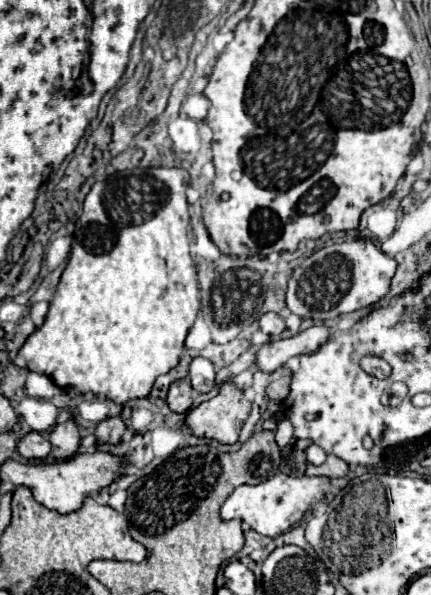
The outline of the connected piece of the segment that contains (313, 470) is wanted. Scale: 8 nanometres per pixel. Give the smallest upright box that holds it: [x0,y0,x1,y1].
[306,456,350,478]

